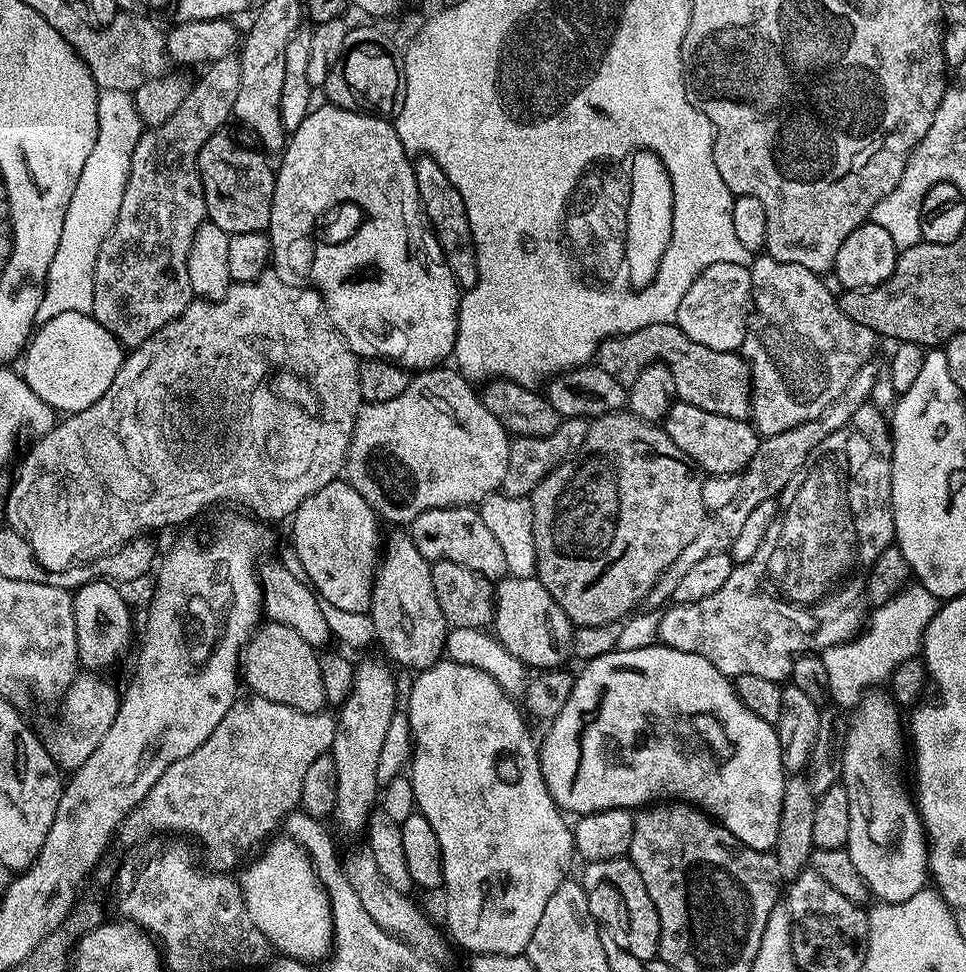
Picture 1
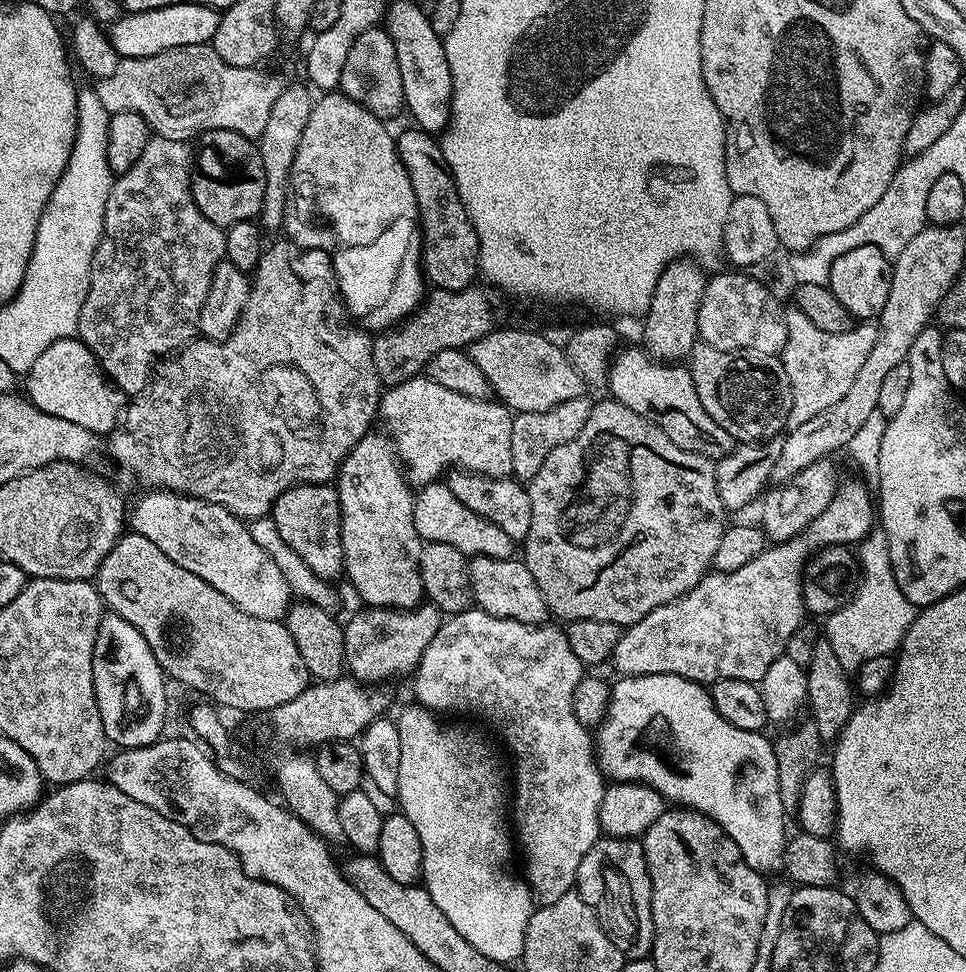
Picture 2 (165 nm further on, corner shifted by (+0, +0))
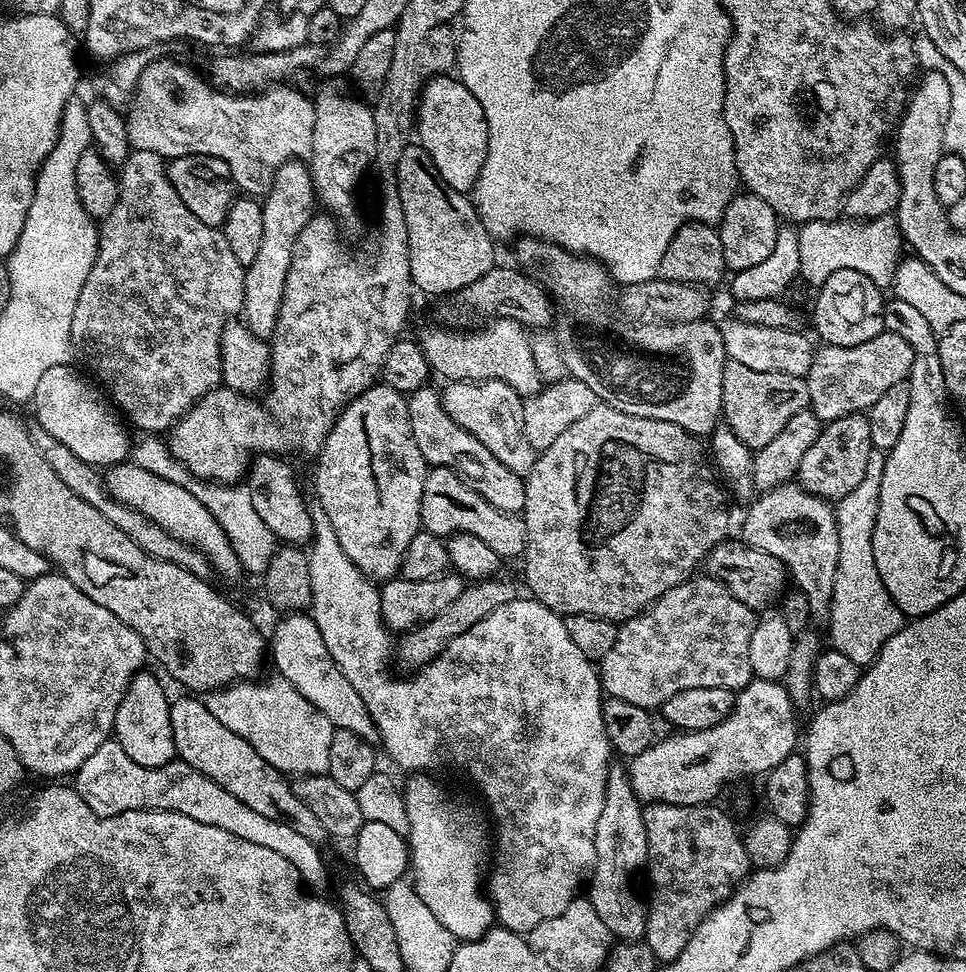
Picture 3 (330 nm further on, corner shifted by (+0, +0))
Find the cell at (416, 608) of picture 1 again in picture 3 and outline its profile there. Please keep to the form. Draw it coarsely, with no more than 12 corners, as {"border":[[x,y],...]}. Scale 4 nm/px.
{"border":[[405,393],[353,398],[315,460],[346,558],[393,579],[430,471]]}

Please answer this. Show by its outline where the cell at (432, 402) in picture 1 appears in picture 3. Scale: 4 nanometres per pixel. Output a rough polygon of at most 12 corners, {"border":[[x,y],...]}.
{"border":[[497,380],[443,389],[450,418],[526,478],[524,400]]}

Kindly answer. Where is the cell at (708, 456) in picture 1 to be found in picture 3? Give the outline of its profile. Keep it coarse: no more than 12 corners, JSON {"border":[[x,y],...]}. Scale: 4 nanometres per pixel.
{"border":[[540,237],[567,371],[597,401],[697,438],[722,420],[719,323],[614,316],[599,260]]}

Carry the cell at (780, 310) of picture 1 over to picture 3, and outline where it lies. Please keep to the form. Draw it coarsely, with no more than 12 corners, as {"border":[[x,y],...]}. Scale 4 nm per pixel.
{"border":[[899,332],[817,347],[806,377],[822,422],[867,413],[911,377]]}

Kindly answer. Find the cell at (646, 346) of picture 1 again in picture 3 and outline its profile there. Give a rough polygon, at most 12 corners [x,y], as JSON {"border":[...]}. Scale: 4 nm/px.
{"border":[[728,360],[722,420],[753,450],[809,407],[799,376]]}

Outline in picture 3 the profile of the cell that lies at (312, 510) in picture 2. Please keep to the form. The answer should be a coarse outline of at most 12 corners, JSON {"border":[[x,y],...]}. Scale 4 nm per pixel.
{"border":[[260,454],[246,487],[277,541],[312,539],[312,508],[284,460]]}

